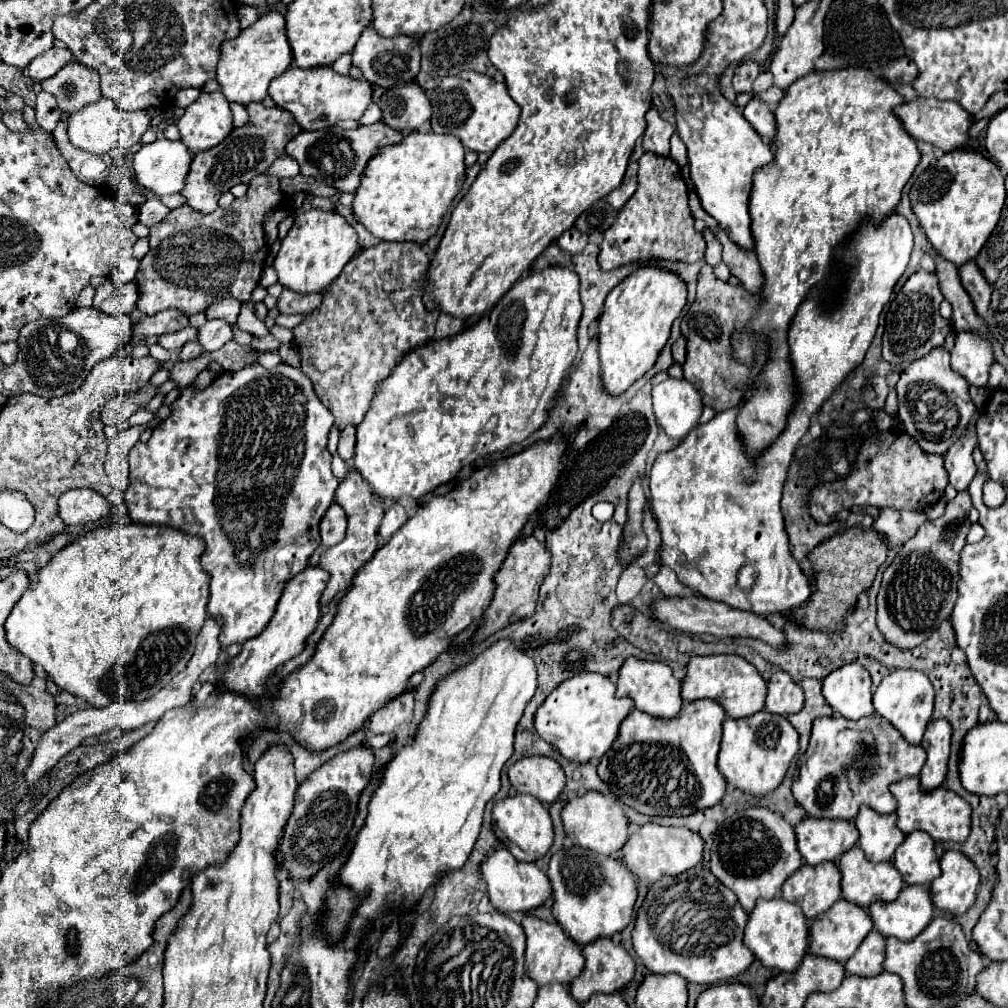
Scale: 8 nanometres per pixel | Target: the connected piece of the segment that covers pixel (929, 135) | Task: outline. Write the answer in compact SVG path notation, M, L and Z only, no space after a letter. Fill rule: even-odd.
M919 96L911 102L903 102L901 106L893 108L893 114L901 120L901 124L907 130L909 136L913 136L915 140L923 140L923 142L929 142L933 146L939 146L943 152L965 146L965 142L969 140L967 132L973 124L971 116L961 108L959 102L955 102L955 100L935 100L933 96L931 98Z

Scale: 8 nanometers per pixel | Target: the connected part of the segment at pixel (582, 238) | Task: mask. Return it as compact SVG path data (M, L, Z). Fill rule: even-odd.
M573 226L573 228L569 228L569 230L557 240L557 244L559 244L563 250L567 250L567 252L581 252L581 250L585 248L585 244L587 244L587 234L581 232L581 230L577 230L577 228Z

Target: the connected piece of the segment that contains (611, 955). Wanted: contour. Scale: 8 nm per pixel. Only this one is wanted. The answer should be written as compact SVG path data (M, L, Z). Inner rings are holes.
M599 938L587 944L583 948L583 956L585 956L585 970L571 982L571 996L575 996L577 1002L581 1004L587 1002L593 994L611 994L621 990L635 976L635 960L627 954L627 950L621 944L615 944L611 938Z

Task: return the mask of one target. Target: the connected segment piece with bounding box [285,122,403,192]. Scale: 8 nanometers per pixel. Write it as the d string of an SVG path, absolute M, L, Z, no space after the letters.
M375 122L371 126L357 126L353 130L343 130L343 128L323 128L323 130L303 130L299 132L289 144L285 146L285 152L297 160L301 174L313 176L323 184L335 186L339 192L355 192L357 184L361 180L361 174L367 166L367 162L373 158L373 154L389 144L397 144L403 138L401 132Z

